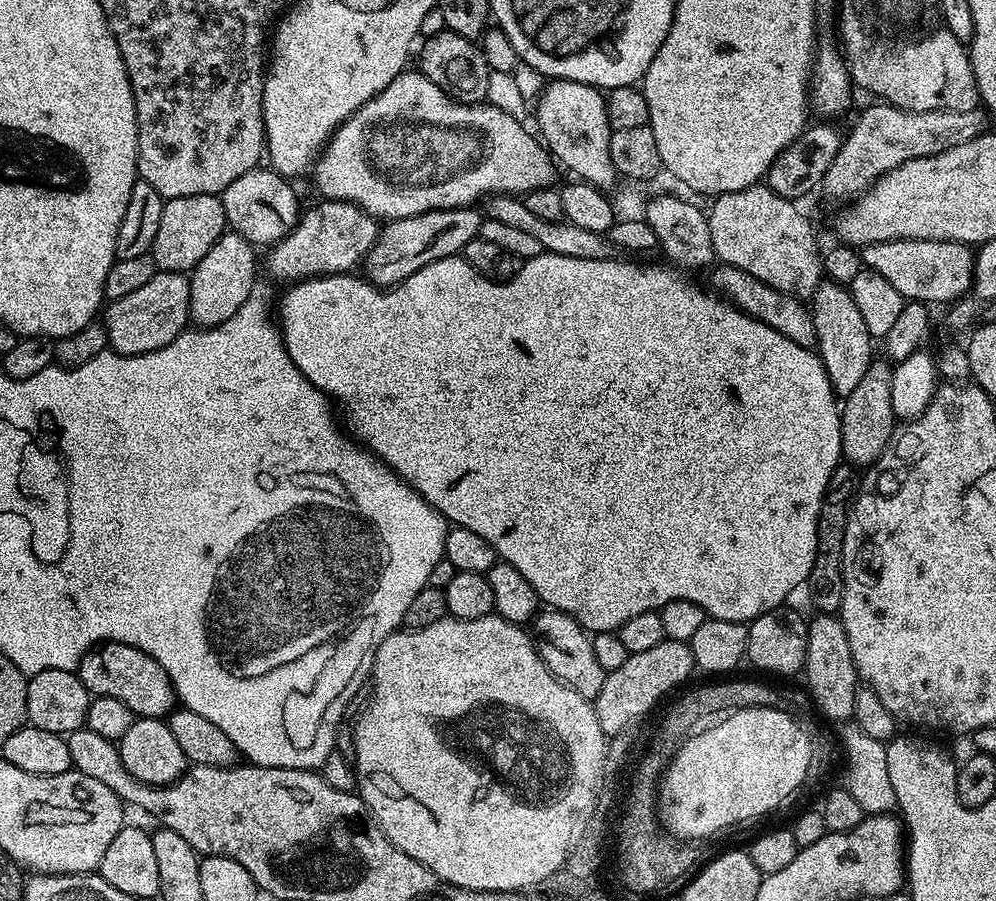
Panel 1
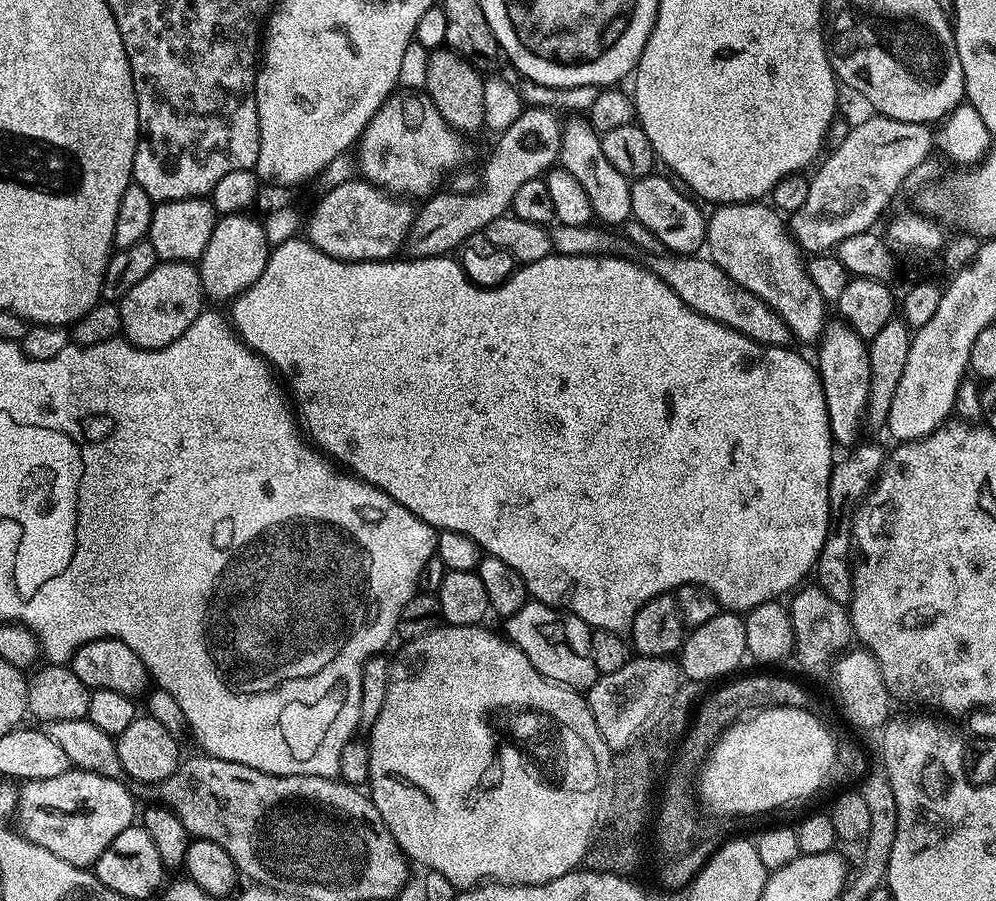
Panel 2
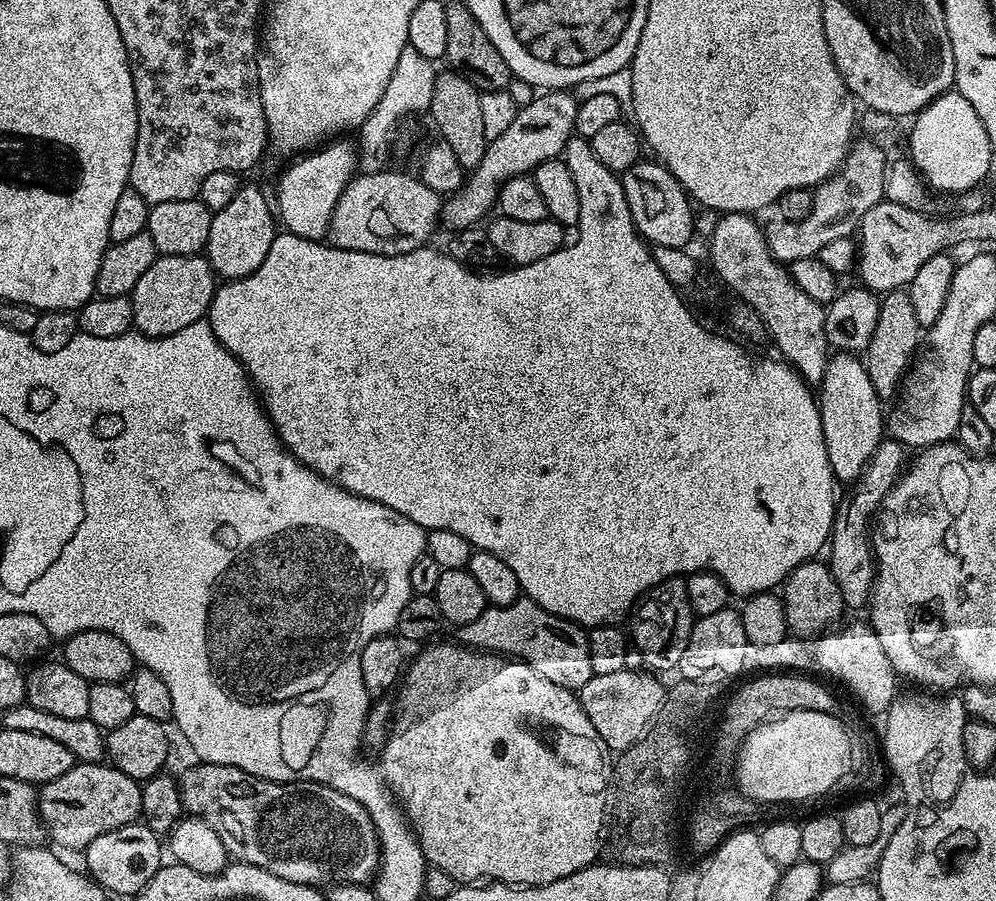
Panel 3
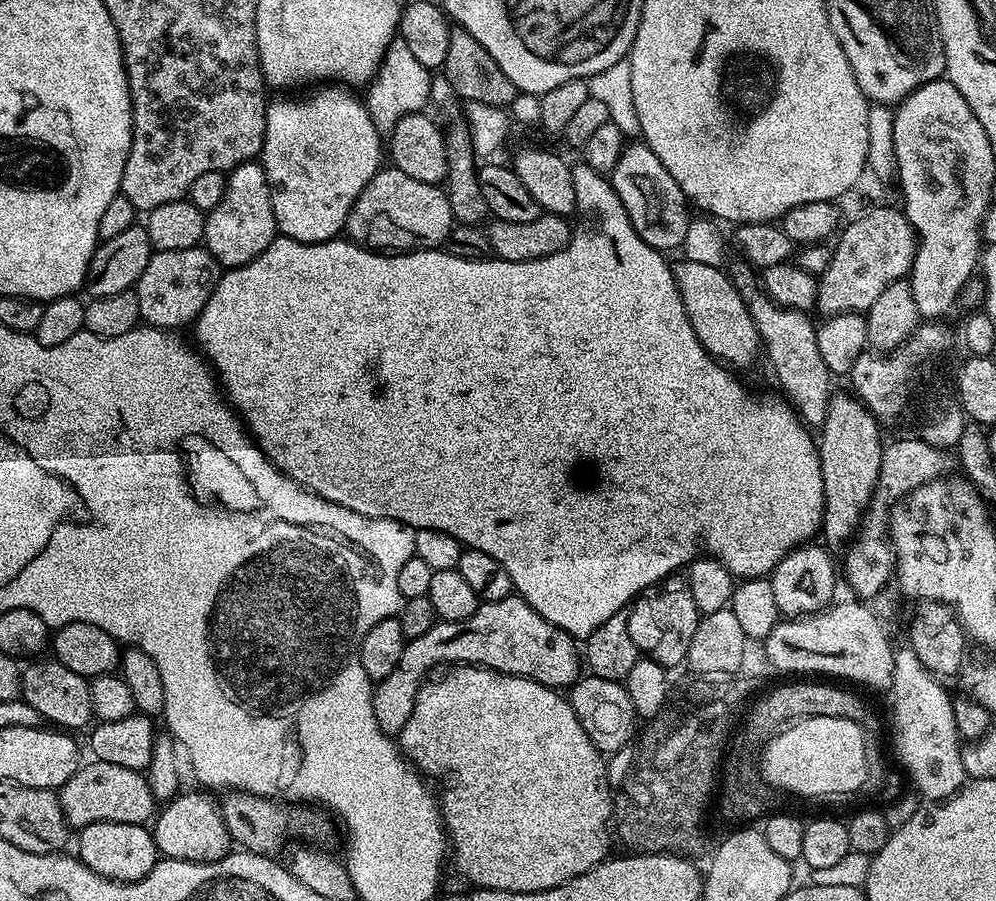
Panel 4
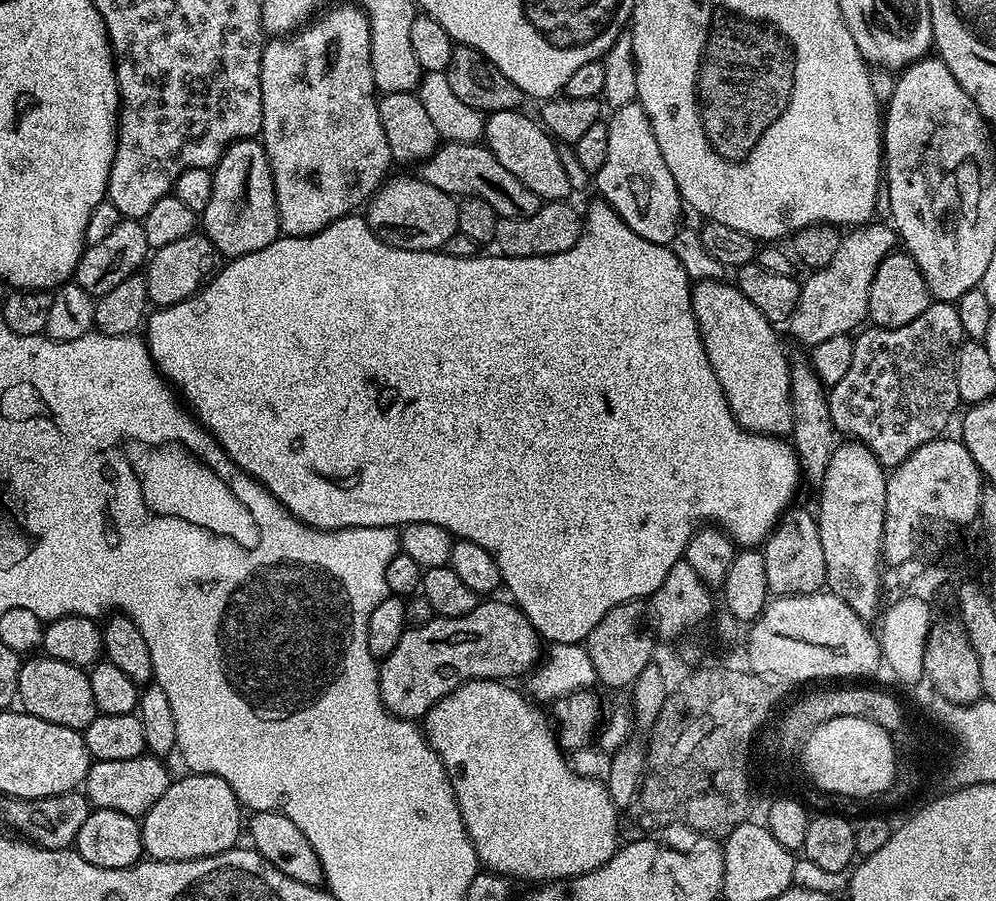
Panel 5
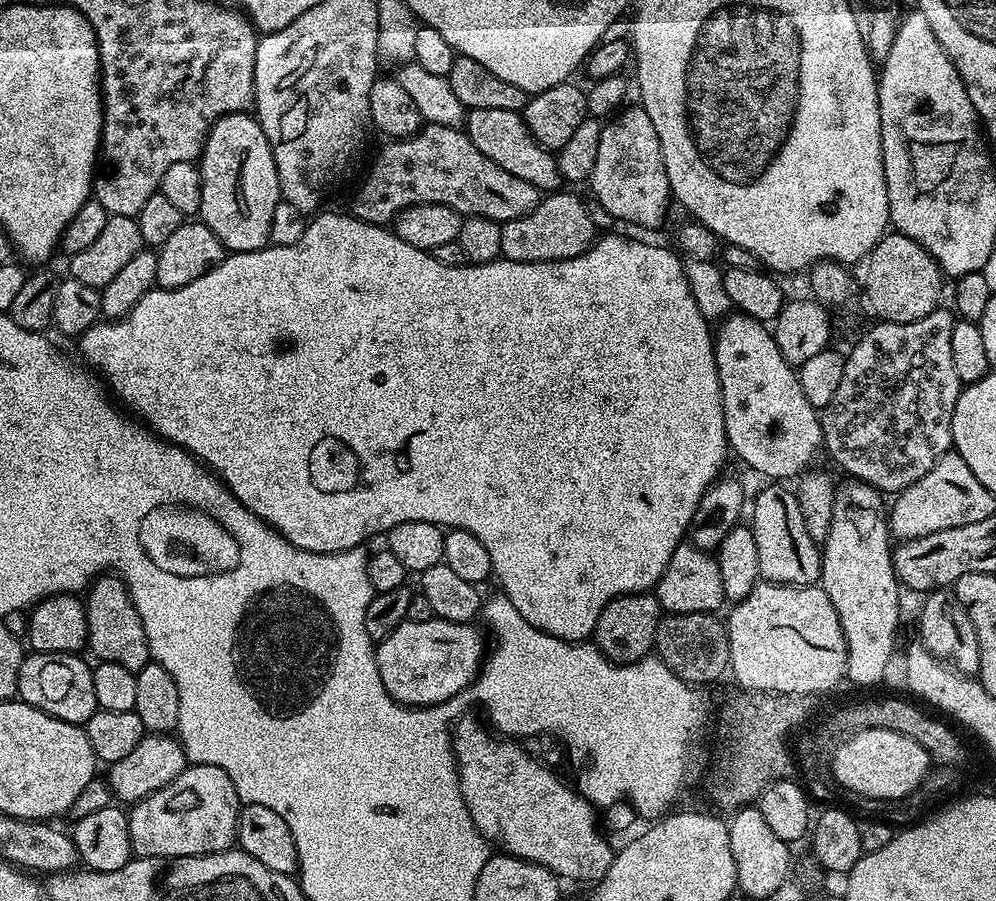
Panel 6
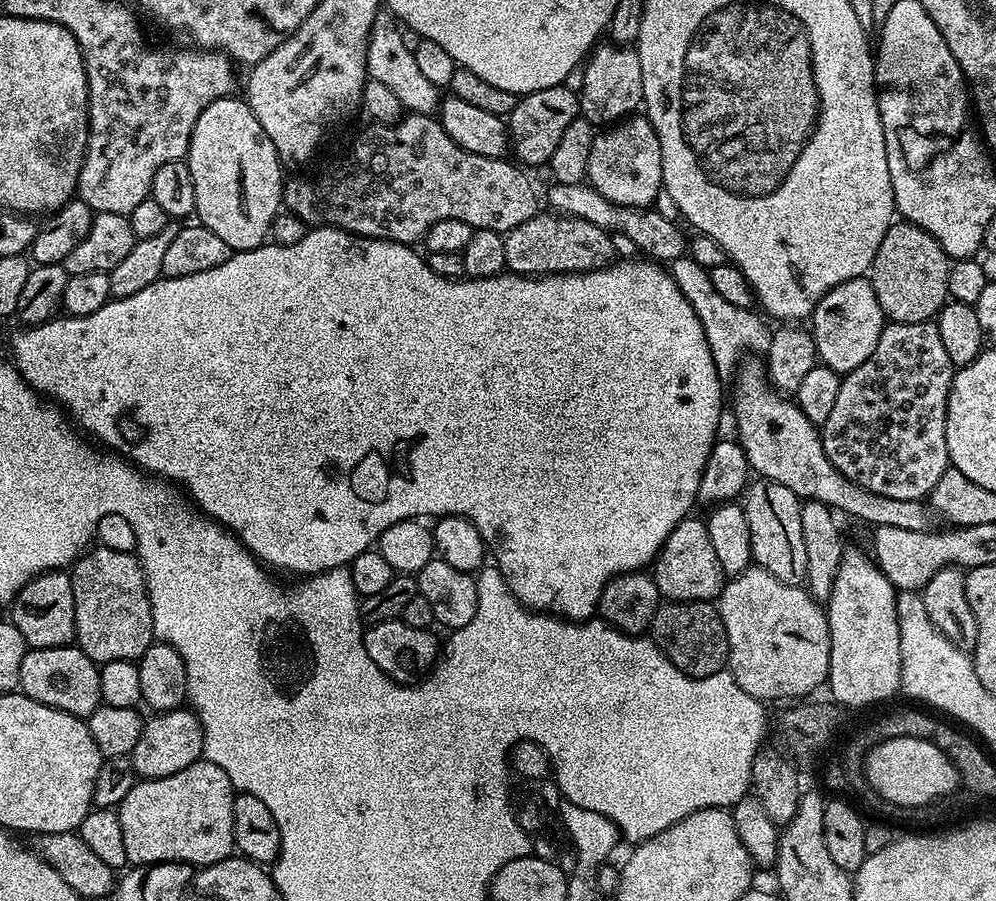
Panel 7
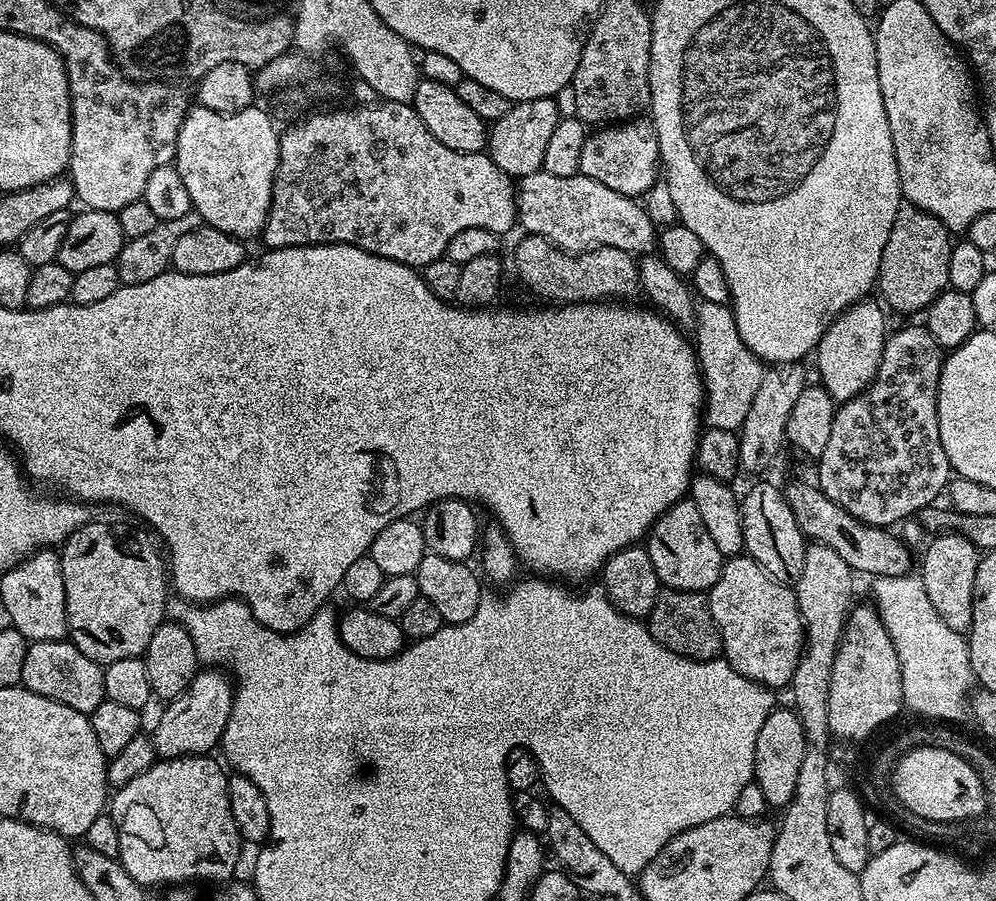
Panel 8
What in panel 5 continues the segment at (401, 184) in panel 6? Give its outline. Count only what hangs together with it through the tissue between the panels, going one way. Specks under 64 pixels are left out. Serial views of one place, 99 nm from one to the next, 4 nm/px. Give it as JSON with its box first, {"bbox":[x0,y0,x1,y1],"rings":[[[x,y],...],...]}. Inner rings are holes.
{"bbox":[419,143,541,218],"rings":[[[441,143],[428,159],[419,165],[419,179],[425,180],[430,186],[438,186],[446,194],[457,198],[473,196],[488,203],[500,218],[530,218],[530,214],[538,214],[541,201],[538,194],[514,178],[502,162],[483,143],[450,144]]]}

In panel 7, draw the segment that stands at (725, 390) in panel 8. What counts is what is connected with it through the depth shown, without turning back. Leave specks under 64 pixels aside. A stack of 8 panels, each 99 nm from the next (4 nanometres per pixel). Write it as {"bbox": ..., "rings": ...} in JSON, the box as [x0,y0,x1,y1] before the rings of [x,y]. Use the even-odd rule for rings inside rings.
{"bbox":[670,258,772,380],"rings":[[[685,258],[673,260],[670,271],[678,283],[678,288],[690,302],[690,306],[694,308],[698,320],[702,323],[702,330],[710,345],[711,356],[714,358],[716,372],[719,373],[721,379],[728,380],[733,377],[745,355],[746,348],[750,351],[747,353],[750,354],[767,353],[772,341],[772,332],[764,325],[765,317],[753,309],[733,306],[726,298],[721,297],[718,291],[714,290],[713,283],[710,282],[709,269],[699,266],[690,258]]]}

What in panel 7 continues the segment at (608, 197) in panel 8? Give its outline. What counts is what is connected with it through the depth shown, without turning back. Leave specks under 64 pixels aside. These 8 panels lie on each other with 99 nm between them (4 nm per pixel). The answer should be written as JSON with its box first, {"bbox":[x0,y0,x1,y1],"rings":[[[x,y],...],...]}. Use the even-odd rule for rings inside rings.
{"bbox":[547,182,688,266],"rings":[[[587,182],[583,184],[553,183],[551,187],[552,189],[548,192],[547,207],[549,209],[565,216],[594,222],[594,226],[598,226],[609,234],[614,232],[626,234],[647,259],[659,262],[661,265],[668,266],[673,260],[685,259],[688,240],[686,235],[684,236],[683,230],[679,228],[681,225],[670,218],[662,218],[662,214],[658,214],[655,207],[627,208],[618,206],[614,202],[602,198],[602,194],[598,194],[598,190]]]}

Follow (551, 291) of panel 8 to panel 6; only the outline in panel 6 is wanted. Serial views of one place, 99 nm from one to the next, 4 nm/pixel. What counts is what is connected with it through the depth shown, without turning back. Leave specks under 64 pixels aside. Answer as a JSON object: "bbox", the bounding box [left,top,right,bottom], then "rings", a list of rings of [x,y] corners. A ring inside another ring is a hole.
{"bbox":[500,190,598,262],"rings":[[[557,190],[545,195],[530,214],[522,218],[505,220],[500,224],[502,230],[501,257],[514,262],[554,262],[566,258],[578,258],[586,249],[592,247],[598,231],[587,214],[583,199],[572,192]]]}

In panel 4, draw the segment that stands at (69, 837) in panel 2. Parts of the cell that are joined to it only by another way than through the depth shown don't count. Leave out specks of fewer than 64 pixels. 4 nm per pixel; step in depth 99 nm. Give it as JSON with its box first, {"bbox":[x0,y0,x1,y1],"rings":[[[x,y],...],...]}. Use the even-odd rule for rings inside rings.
{"bbox":[58,760,154,830],"rings":[[[101,760],[91,763],[77,768],[75,774],[58,790],[64,817],[73,829],[79,830],[98,822],[144,824],[153,819],[154,801],[144,772],[126,770]]]}

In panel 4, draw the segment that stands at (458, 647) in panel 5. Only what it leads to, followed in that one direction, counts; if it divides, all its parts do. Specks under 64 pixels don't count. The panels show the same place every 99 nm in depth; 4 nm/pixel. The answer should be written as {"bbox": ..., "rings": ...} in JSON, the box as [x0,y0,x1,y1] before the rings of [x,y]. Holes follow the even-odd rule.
{"bbox":[372,594,582,737],"rings":[[[513,594],[498,602],[481,603],[480,608],[462,622],[437,622],[426,634],[405,643],[398,666],[375,685],[372,694],[380,729],[387,736],[399,737],[414,710],[416,695],[429,675],[427,672],[431,668],[458,664],[478,664],[482,668],[493,668],[495,672],[525,676],[557,690],[571,689],[582,676],[582,656],[574,637],[546,622],[546,618],[535,612],[521,596]]]}

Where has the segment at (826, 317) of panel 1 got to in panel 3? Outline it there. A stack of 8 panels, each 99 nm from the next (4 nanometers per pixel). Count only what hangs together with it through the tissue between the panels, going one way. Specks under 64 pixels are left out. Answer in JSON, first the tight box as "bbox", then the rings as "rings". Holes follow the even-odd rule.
{"bbox":[818,352,886,482],"rings":[[[836,352],[829,359],[826,374],[818,385],[818,403],[822,438],[826,442],[832,475],[840,482],[855,482],[863,476],[886,432],[885,409],[880,409],[880,395],[874,390],[874,382],[870,382],[870,374],[859,355]]]}

